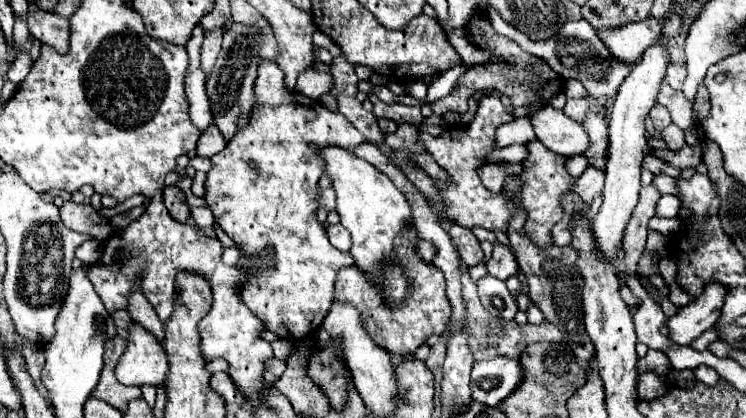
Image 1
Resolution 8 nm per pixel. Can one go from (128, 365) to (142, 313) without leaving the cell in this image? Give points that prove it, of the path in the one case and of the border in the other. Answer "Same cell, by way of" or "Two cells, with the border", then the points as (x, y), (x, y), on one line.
Two cells, with the border (132, 323), (140, 324), (143, 328), (146, 328), (148, 333), (151, 333), (153, 336), (155, 336), (156, 343), (159, 343), (161, 346), (163, 346)

